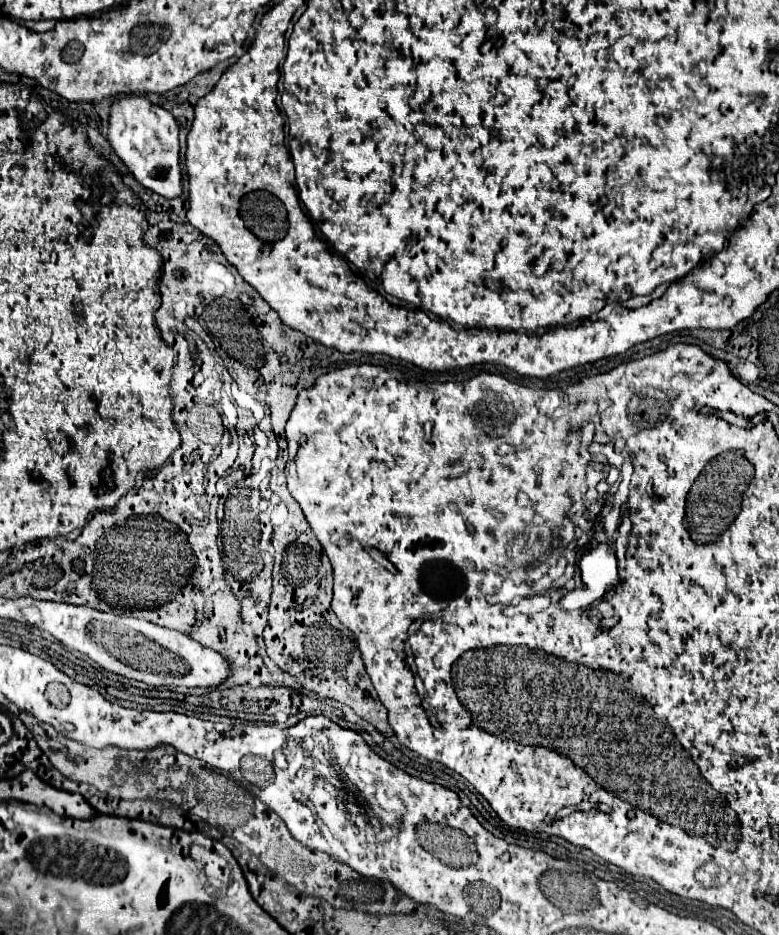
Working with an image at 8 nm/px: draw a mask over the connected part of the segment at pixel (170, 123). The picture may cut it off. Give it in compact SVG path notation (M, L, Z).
M128 95L120 97L110 107L110 121L108 121L108 141L116 155L124 161L128 171L134 179L166 197L176 199L182 195L182 167L180 167L180 153L178 153L178 123L170 111L162 109L160 105L150 103L142 95Z

